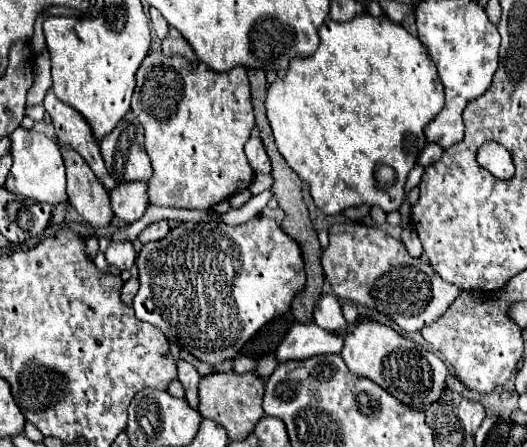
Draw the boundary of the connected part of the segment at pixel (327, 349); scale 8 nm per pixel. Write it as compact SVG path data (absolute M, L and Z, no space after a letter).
M294 323L288 331L280 347L276 349L278 363L284 359L310 359L312 355L334 355L342 351L344 339L340 335L332 335L316 323Z

